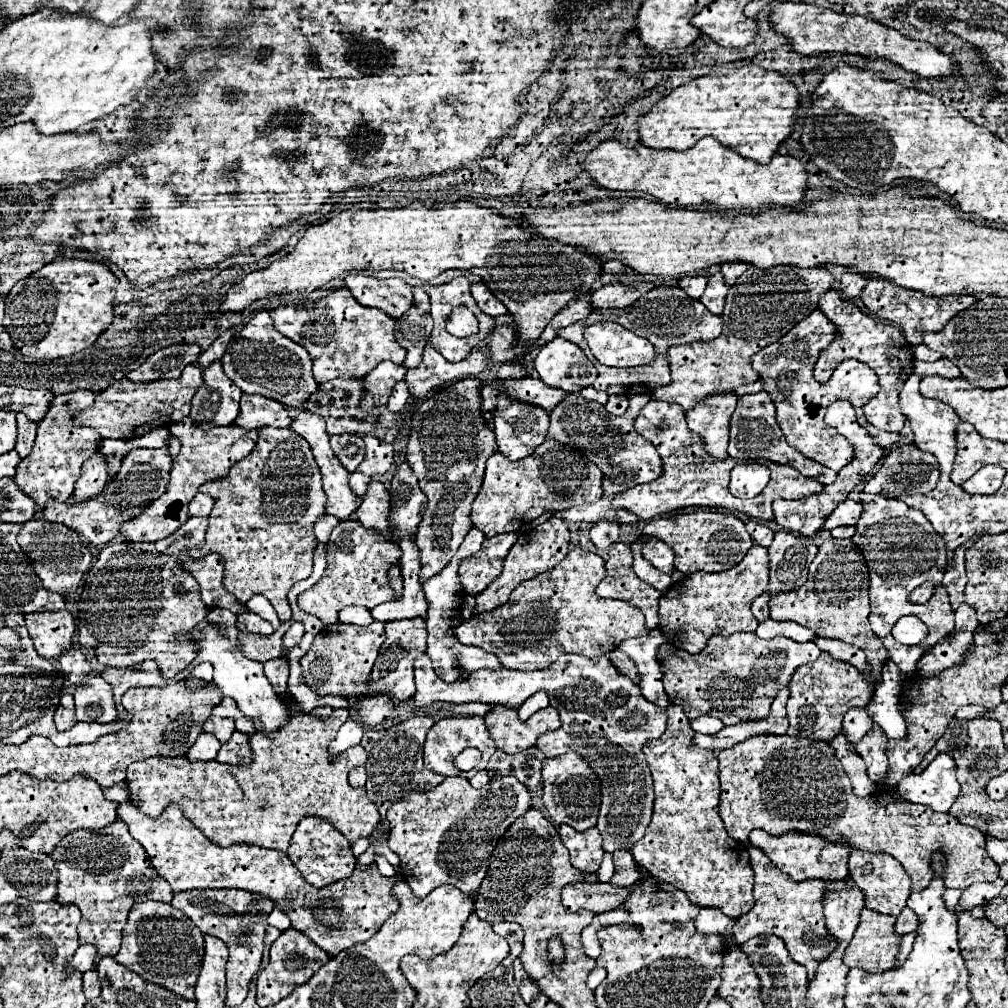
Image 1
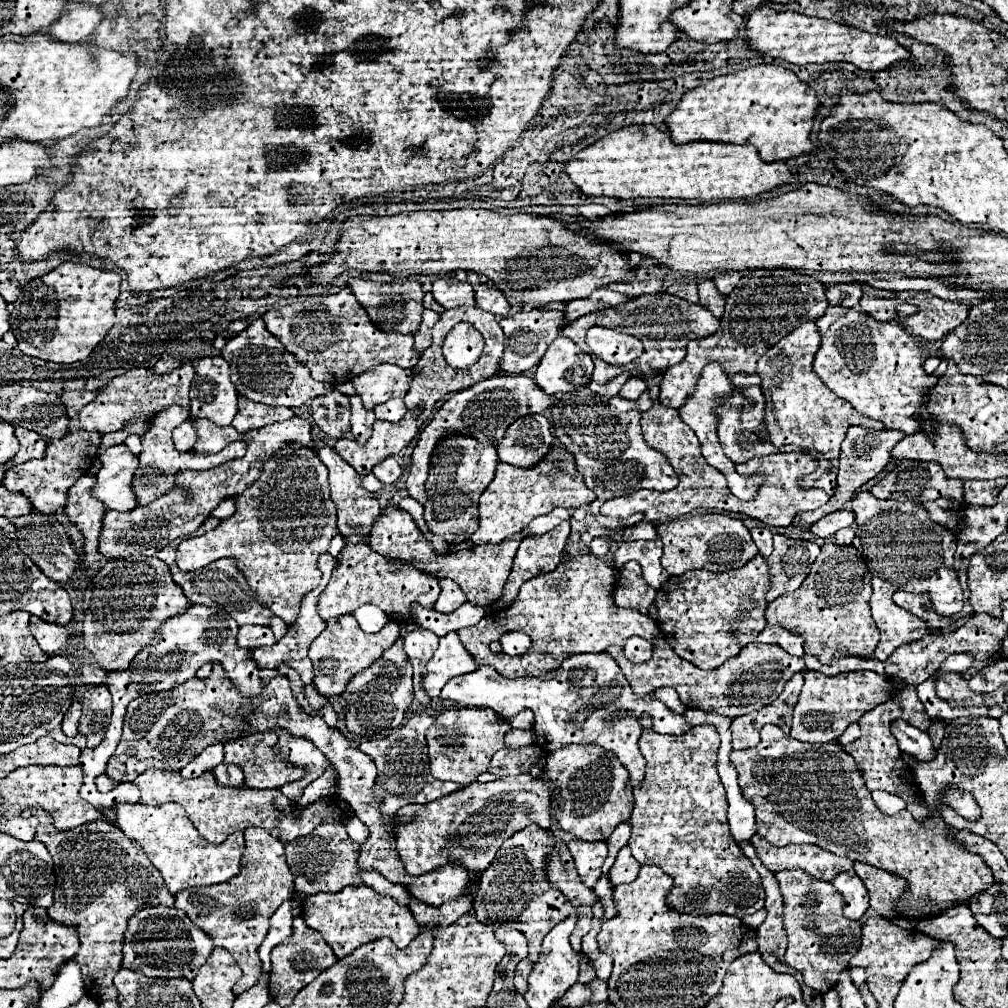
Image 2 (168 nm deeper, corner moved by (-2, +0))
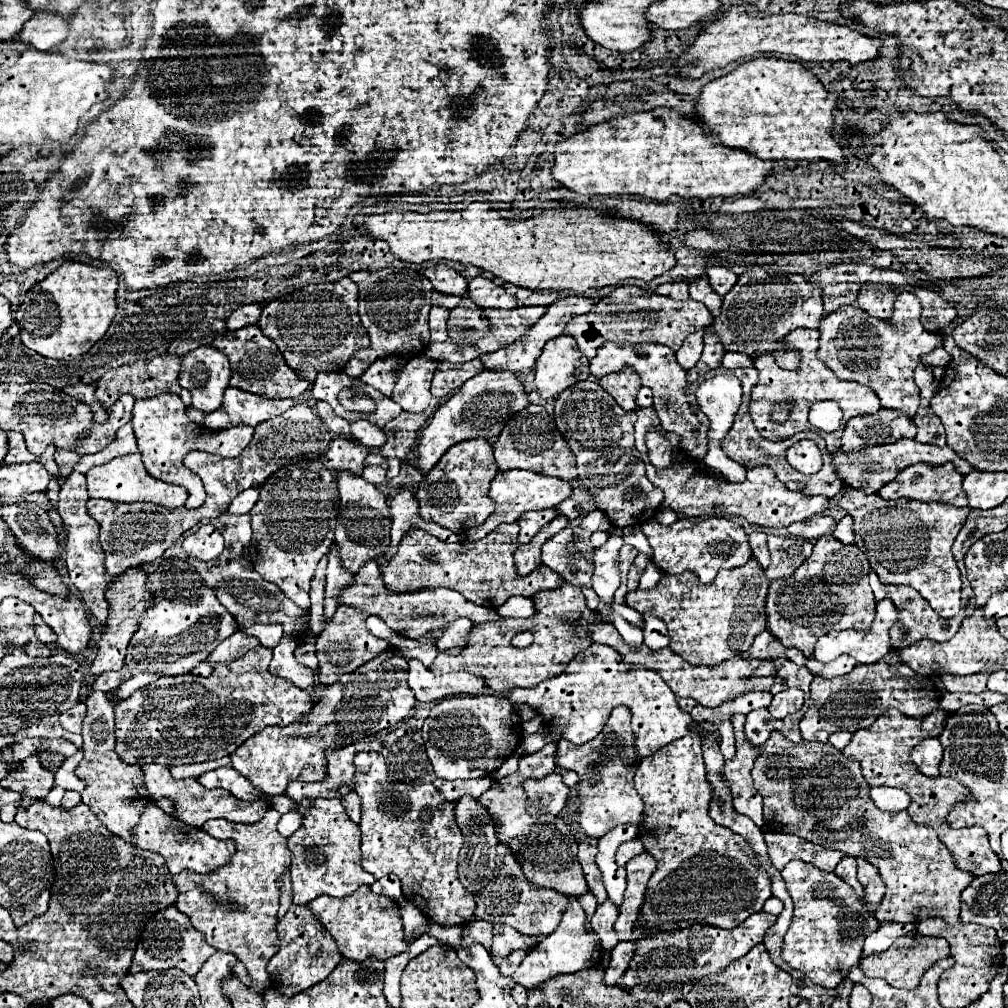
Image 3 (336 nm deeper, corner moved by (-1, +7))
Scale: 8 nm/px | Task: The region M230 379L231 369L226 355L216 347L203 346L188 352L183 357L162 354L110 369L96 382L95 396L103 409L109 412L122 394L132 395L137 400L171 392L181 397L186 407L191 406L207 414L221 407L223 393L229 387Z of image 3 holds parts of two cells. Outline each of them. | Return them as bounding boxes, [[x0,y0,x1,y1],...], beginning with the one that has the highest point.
[[179,346,231,414],[95,355,191,412]]

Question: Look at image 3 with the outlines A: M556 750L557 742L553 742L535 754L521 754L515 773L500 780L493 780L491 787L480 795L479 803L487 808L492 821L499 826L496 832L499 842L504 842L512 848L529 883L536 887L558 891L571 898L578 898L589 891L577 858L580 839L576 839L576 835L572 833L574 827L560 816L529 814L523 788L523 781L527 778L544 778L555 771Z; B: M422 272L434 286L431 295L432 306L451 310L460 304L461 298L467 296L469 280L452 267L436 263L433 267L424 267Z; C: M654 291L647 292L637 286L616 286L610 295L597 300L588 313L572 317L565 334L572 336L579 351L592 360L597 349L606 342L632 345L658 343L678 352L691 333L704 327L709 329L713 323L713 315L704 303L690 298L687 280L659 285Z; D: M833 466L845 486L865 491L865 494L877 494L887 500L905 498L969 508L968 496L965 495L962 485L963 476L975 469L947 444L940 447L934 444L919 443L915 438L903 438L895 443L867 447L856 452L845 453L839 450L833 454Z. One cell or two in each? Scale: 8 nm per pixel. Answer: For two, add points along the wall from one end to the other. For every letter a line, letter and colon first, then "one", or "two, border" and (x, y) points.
A: one
B: two, border (434, 290), (456, 295), (460, 298)
C: two, border (654, 292), (676, 299), (689, 298)
D: two, border (962, 476), (948, 461), (939, 465), (920, 461), (903, 468), (886, 482), (877, 494)

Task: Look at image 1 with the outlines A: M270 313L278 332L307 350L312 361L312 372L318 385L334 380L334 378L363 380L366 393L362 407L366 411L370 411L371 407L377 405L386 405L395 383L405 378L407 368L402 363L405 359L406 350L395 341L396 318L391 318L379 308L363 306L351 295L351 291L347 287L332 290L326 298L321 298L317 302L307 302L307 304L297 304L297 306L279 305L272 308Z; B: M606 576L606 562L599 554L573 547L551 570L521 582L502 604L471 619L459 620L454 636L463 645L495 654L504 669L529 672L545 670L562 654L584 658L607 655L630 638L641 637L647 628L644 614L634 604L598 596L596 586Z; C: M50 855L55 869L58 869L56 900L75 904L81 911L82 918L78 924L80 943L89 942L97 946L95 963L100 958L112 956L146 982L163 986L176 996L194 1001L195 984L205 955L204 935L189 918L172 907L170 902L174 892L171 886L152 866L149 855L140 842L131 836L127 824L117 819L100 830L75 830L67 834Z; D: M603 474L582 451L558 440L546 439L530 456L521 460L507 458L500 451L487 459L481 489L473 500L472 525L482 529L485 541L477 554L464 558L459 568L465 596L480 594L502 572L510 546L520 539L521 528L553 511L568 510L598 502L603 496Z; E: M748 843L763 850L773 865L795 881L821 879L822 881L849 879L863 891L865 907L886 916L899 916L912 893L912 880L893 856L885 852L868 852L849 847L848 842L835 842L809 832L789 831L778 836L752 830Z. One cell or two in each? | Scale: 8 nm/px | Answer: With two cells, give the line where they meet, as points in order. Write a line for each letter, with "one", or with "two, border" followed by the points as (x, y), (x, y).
A: two, border (401, 365), (390, 360), (383, 360), (362, 379)
B: one
C: two, border (169, 903), (151, 899), (137, 902), (127, 914), (114, 957)
D: two, border (520, 532), (511, 531), (486, 537)
E: two, border (852, 849), (847, 857), (848, 878)

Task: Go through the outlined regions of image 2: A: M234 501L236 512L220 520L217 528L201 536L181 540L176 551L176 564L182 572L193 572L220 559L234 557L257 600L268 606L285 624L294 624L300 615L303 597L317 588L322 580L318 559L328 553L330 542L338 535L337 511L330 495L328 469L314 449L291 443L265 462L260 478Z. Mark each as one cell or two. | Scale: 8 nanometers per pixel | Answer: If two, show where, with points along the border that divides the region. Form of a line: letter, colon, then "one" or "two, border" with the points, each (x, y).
A: one

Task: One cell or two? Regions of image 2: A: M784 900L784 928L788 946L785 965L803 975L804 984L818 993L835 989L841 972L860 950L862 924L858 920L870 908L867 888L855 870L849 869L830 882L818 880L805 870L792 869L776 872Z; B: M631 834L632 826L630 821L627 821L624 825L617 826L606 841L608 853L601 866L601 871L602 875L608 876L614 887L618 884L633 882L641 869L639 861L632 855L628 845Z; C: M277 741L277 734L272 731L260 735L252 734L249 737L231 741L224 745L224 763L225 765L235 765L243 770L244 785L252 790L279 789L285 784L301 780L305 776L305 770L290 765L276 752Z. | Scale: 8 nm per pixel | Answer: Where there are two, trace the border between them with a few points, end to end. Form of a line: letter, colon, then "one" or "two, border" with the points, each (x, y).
A: two, border (831, 881), (843, 898), (842, 912), (850, 919), (857, 921)
B: two, border (627, 845), (616, 854), (608, 875)
C: one

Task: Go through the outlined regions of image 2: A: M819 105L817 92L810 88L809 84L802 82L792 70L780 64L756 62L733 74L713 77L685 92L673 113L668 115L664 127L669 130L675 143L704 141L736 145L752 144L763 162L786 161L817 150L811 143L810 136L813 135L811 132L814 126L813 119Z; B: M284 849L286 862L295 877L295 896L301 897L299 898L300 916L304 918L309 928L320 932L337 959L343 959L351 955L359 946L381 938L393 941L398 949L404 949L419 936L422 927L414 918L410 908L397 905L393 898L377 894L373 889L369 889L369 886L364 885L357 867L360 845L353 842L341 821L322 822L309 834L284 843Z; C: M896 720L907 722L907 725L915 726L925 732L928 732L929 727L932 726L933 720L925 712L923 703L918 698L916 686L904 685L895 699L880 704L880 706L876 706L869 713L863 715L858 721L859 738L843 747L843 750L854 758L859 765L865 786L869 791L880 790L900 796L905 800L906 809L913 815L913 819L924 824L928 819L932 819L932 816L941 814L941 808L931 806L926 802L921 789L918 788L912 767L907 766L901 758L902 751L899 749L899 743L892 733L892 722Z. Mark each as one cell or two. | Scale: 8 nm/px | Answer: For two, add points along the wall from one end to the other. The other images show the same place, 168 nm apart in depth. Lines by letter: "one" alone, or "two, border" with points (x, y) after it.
A: one
B: two, border (363, 885), (349, 885), (338, 892), (321, 891), (301, 897)
C: one

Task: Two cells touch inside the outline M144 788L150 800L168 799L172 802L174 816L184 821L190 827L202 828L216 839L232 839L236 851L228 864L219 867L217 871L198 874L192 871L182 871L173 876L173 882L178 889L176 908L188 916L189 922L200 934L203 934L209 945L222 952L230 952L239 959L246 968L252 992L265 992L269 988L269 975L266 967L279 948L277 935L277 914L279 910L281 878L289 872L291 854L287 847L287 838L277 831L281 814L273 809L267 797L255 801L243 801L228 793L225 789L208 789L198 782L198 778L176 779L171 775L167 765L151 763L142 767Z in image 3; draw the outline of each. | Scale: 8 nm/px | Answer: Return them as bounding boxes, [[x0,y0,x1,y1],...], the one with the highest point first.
[[142,763,272,828],[173,808,291,992]]

